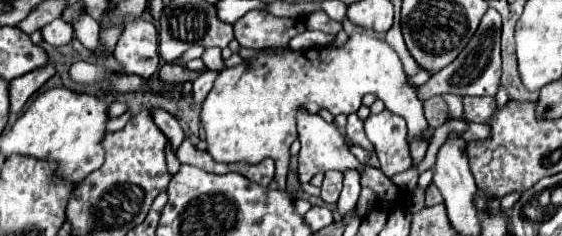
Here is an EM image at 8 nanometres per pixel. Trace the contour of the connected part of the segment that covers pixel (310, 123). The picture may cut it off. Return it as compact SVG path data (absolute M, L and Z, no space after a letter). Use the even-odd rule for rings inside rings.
M305 110L297 114L297 130L299 130L299 182L309 182L311 176L317 172L327 172L327 170L337 170L337 172L347 172L347 170L357 170L359 174L363 172L363 164L351 154L349 144L345 138L339 134L335 124L327 124L321 116L309 116Z

